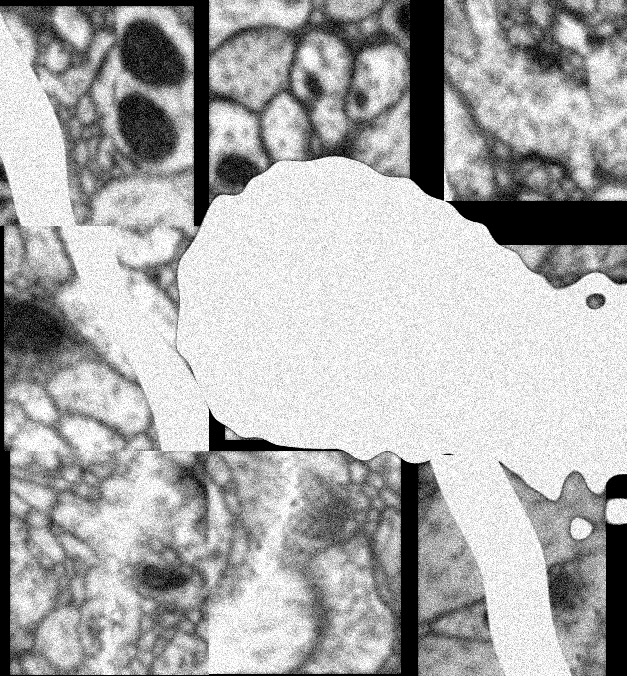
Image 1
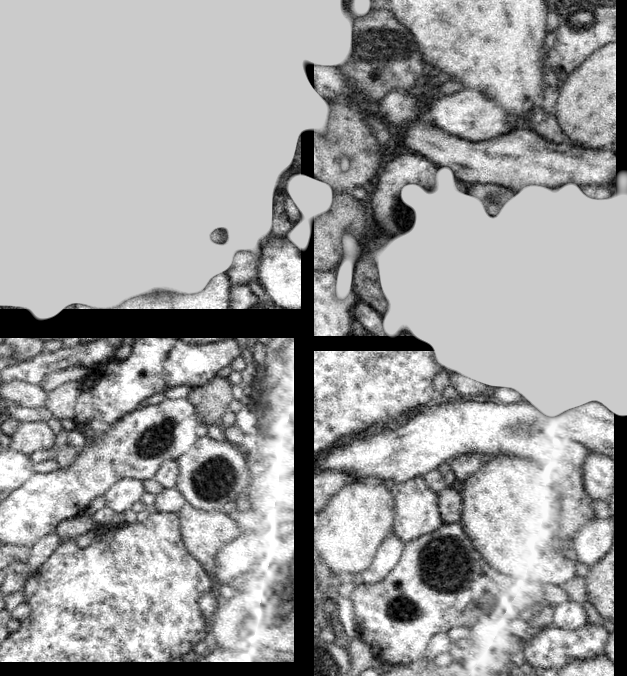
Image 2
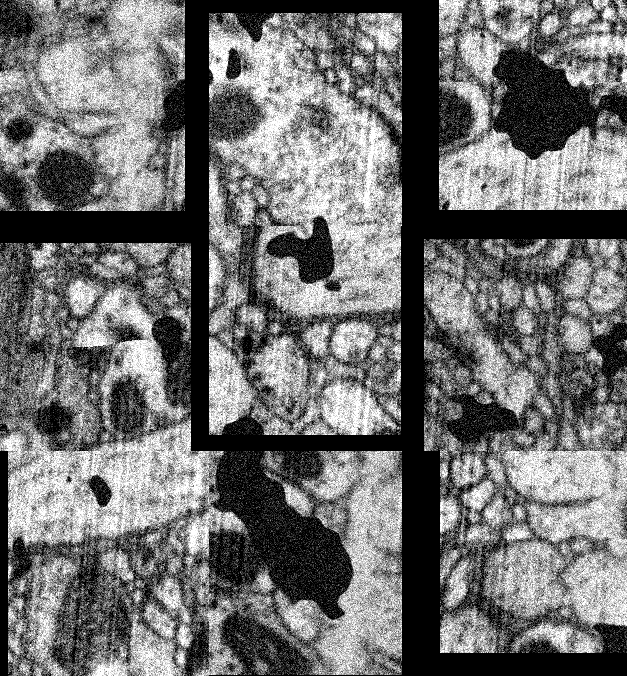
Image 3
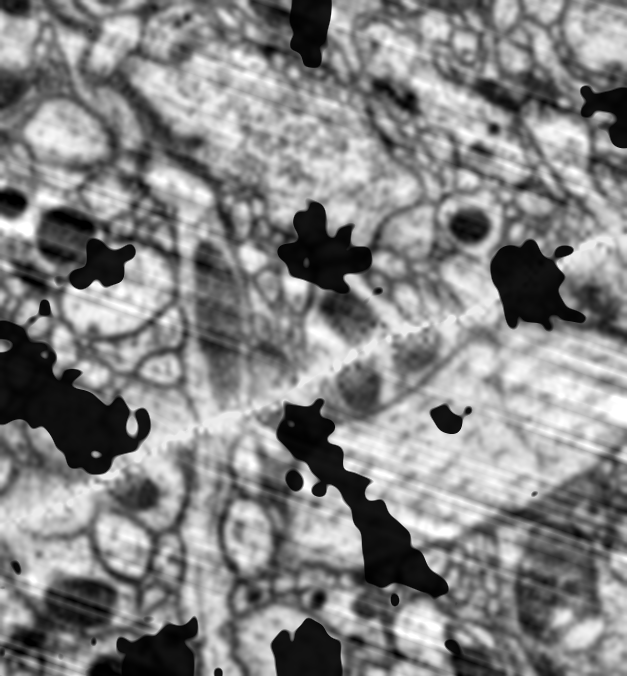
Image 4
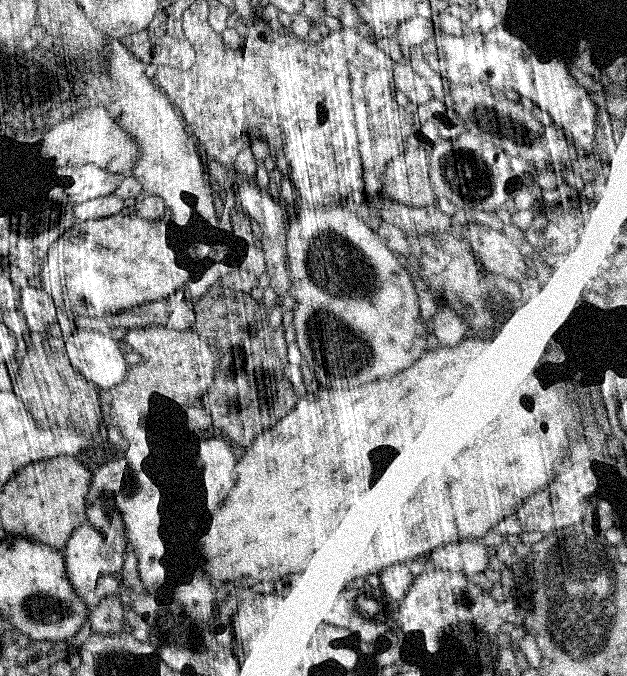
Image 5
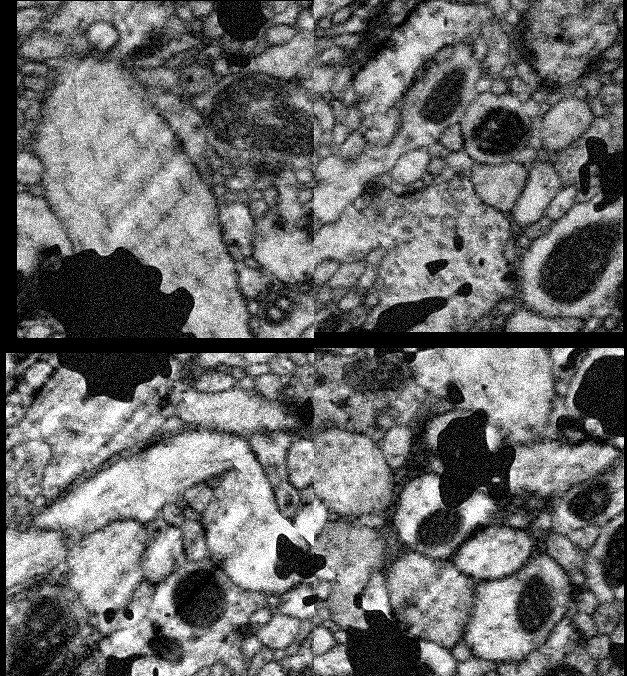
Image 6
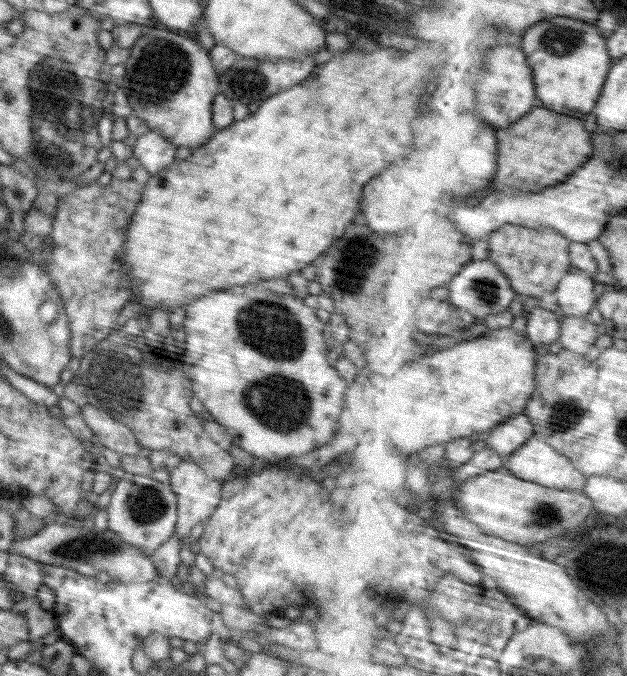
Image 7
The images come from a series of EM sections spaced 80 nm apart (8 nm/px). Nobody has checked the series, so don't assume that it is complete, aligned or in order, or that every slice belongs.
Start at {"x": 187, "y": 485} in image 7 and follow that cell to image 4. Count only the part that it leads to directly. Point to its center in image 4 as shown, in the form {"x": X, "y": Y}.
{"x": 412, "y": 232}

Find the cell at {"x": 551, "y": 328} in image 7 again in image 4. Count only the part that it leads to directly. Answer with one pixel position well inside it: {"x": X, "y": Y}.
{"x": 65, "y": 347}

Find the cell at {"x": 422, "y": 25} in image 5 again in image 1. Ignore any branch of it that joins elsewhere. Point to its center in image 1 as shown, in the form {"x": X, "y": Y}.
{"x": 42, "y": 498}

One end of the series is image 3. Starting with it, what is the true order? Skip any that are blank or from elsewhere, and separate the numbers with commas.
3, 4, 2, 6, 5, 1, 7

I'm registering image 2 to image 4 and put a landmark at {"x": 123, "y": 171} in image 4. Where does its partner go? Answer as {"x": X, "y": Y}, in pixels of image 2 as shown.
{"x": 399, "y": 491}

